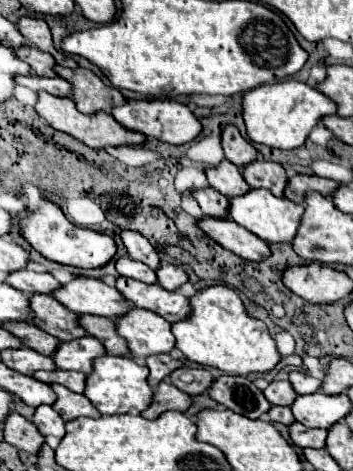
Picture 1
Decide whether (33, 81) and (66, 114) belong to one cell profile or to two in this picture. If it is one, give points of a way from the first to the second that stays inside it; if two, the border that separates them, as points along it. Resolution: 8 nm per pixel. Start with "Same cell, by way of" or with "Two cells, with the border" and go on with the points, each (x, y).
Two cells, with the border (37, 92), (47, 91), (48, 93), (50, 93), (50, 95), (64, 97), (70, 96)

